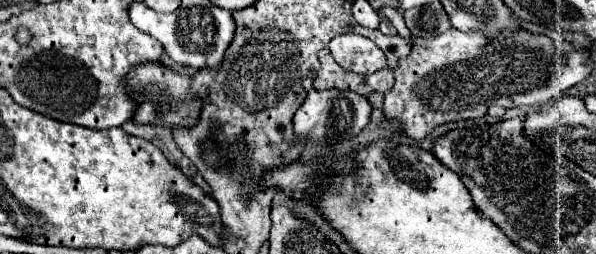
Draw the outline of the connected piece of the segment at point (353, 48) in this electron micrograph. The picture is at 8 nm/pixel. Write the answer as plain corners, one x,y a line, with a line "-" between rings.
354,33
336,35
330,41
330,53
348,71
378,71
388,67
384,53
370,39

